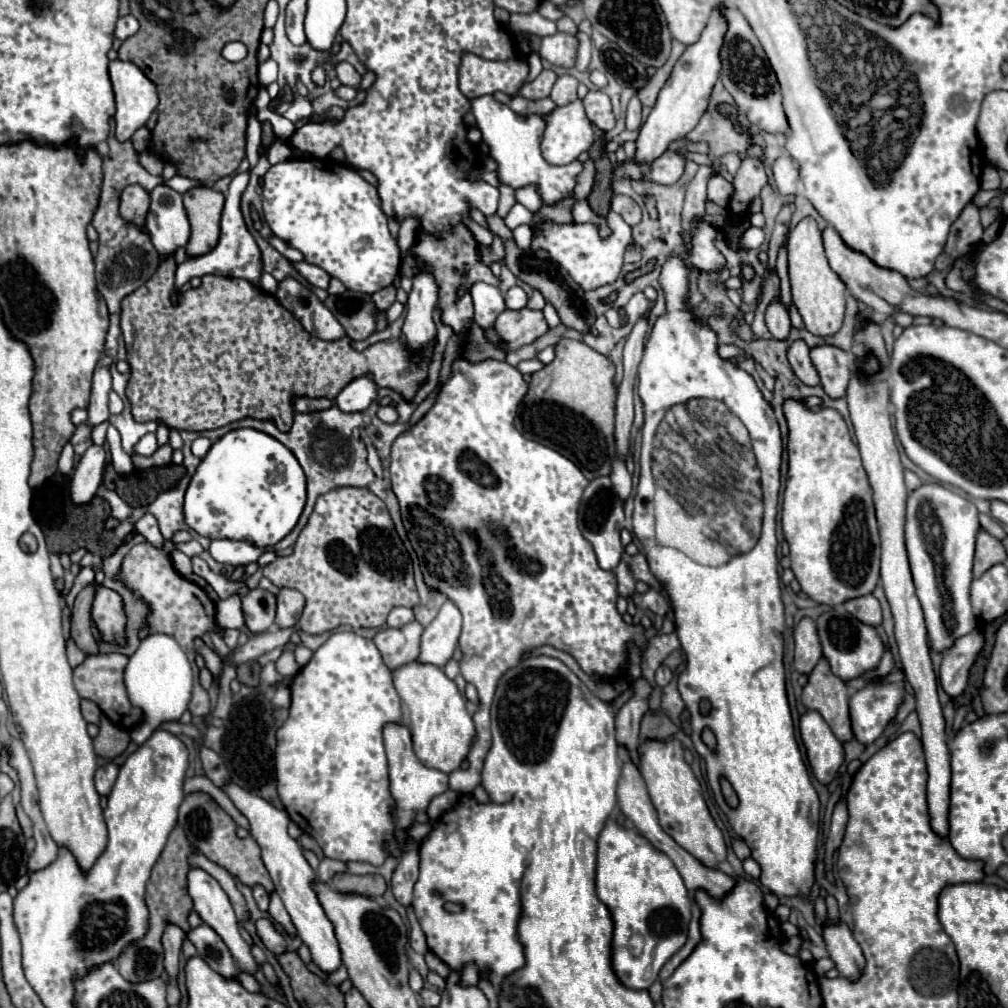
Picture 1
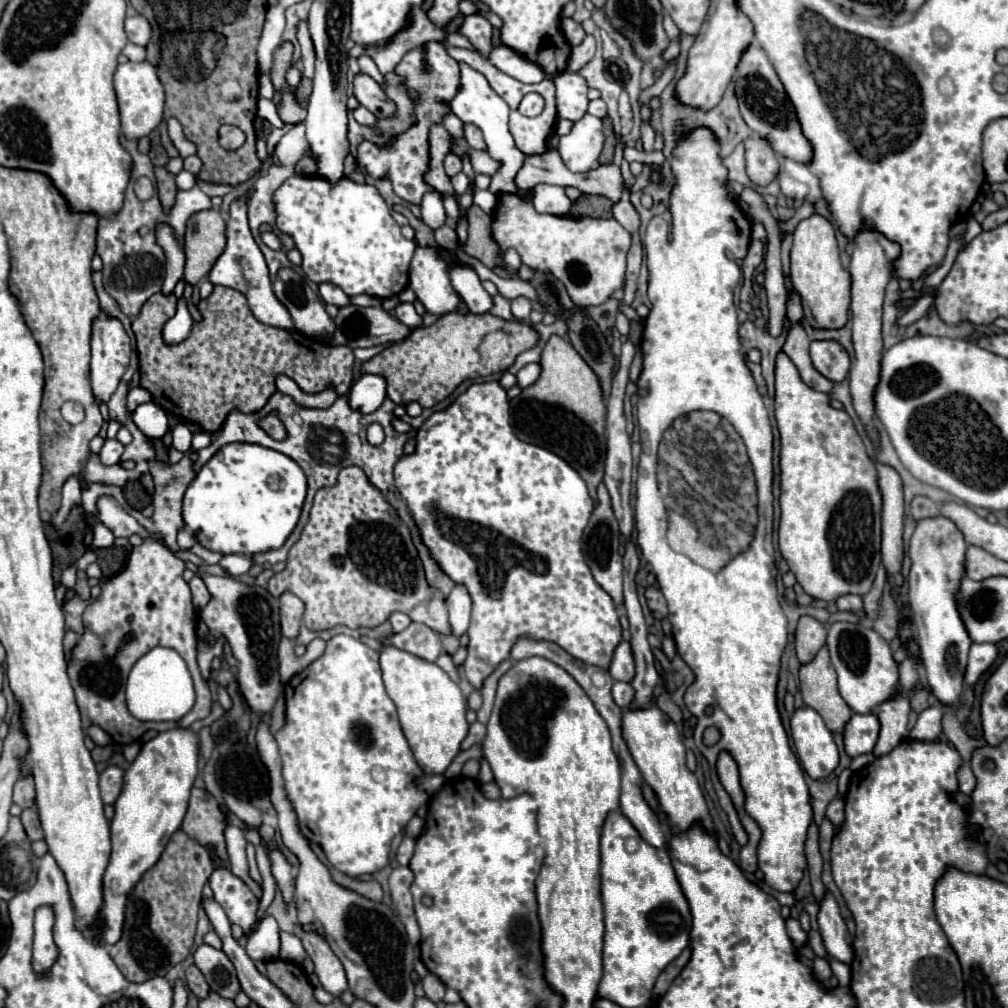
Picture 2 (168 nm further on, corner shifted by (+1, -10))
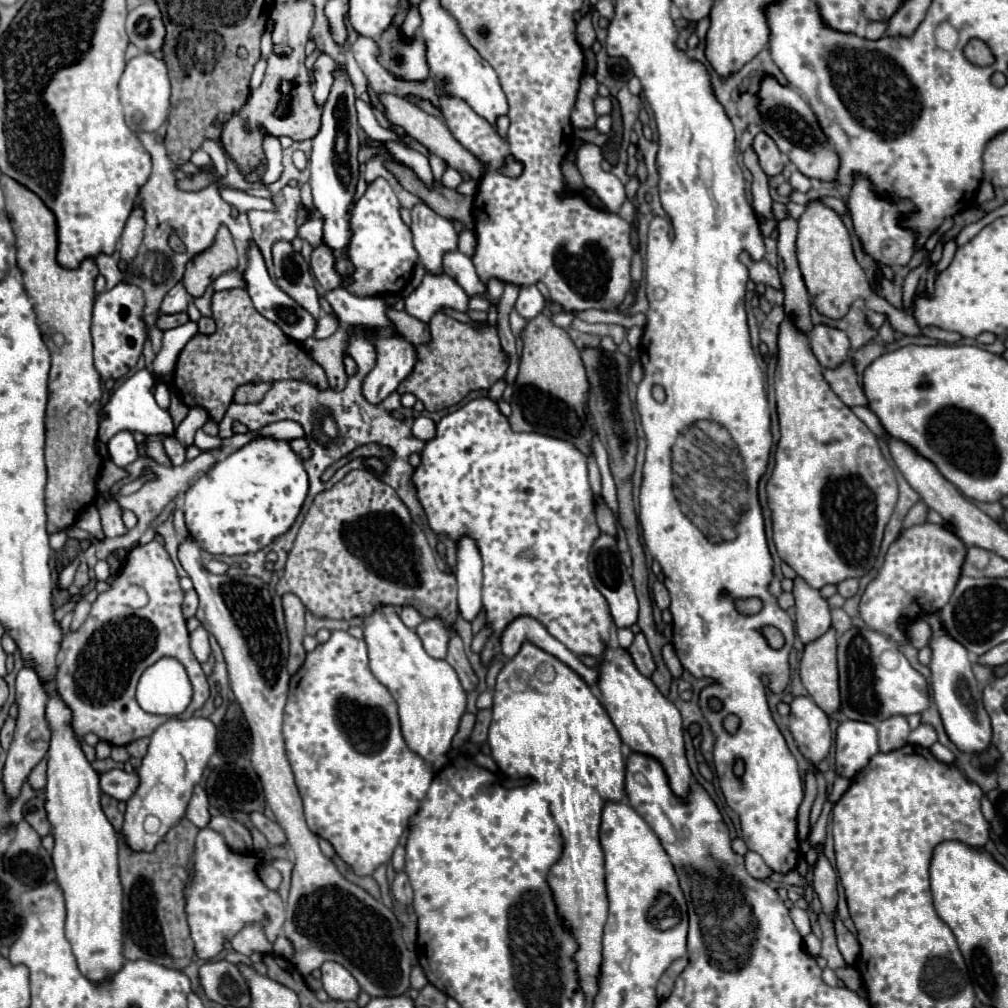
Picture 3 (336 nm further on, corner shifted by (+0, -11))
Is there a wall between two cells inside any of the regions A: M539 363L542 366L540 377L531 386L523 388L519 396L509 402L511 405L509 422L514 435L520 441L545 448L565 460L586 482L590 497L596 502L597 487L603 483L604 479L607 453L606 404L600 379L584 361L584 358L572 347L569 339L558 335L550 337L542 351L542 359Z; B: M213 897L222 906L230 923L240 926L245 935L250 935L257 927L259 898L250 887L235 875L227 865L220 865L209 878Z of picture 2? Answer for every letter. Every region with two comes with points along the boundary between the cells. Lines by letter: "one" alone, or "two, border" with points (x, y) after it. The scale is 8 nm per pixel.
A: one
B: one

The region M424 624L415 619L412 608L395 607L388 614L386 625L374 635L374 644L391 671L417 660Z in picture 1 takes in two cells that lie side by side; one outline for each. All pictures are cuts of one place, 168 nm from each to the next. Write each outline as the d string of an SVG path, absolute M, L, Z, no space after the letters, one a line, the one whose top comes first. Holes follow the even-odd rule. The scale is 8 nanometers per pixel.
M395 607L391 610L391 613L388 614L385 626L401 628L401 626L405 626L405 624L413 621L413 619L415 619L415 616L412 608Z
M416 619L401 628L382 627L374 635L374 644L391 671L417 660L420 653L424 624Z

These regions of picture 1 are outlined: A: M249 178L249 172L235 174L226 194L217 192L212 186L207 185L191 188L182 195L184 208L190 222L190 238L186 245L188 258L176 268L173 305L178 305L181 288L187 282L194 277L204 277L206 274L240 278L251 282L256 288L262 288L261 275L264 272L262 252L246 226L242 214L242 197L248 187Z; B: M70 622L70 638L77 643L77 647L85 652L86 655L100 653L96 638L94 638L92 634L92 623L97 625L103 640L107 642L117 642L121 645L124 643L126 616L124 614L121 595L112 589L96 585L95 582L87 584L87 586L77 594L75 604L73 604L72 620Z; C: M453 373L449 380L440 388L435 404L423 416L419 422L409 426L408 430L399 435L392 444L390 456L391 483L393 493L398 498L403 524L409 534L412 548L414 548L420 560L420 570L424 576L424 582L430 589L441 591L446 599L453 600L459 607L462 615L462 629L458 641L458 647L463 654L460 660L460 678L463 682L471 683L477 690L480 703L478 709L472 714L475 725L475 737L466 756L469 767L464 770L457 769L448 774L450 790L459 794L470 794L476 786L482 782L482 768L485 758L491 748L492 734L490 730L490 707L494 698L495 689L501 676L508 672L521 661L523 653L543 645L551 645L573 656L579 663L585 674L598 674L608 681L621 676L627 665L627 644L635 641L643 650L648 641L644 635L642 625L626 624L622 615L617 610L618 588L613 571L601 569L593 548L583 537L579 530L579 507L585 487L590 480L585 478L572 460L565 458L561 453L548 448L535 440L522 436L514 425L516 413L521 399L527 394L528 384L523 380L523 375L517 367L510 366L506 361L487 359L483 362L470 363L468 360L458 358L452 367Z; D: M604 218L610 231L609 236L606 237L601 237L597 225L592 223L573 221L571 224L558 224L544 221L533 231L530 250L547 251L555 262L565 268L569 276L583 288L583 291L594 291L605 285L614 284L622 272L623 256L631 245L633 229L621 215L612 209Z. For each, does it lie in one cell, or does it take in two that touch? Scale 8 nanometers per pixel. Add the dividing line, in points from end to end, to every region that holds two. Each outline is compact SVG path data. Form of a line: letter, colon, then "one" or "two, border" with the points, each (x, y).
A: two, border (225, 194), (219, 220), (217, 243), (208, 252), (188, 257)
B: two, border (96, 585), (90, 605), (90, 618), (92, 622)
C: one
D: one

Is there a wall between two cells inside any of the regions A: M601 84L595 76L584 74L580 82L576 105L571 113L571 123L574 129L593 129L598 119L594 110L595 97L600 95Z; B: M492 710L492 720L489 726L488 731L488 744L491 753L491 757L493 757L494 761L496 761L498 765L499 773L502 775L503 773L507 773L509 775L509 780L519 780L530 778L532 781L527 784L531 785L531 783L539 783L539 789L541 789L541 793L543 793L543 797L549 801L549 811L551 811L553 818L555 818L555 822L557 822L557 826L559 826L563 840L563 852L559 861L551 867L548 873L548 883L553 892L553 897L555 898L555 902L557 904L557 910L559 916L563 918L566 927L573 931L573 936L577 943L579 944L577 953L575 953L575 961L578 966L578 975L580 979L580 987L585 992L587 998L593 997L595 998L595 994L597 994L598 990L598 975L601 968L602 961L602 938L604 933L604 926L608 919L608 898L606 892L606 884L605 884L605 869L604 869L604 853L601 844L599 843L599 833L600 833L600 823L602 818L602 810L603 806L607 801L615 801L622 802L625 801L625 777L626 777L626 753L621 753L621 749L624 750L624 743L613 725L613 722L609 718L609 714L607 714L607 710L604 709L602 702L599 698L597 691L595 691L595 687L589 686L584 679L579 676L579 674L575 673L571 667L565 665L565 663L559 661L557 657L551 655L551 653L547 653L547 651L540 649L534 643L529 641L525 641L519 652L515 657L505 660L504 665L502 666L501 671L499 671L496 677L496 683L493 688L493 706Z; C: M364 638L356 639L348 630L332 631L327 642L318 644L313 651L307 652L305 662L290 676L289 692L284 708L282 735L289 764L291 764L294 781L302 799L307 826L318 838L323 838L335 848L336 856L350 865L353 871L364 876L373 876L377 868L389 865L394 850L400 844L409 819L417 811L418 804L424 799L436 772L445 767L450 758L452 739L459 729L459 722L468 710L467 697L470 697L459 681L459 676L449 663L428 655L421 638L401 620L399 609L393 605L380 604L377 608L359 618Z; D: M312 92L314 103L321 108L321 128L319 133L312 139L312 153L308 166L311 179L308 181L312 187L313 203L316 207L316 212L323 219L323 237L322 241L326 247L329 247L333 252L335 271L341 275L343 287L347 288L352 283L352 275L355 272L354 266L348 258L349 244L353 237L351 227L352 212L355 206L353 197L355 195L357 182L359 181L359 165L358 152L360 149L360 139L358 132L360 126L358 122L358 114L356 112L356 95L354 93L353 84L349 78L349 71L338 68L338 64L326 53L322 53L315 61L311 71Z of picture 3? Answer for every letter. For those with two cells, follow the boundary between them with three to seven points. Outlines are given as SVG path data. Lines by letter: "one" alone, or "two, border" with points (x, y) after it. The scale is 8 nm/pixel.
A: one
B: one
C: two, border (364, 638), (370, 672), (388, 690), (396, 703), (402, 739), (436, 771)
D: two, border (339, 69), (333, 73), (330, 92), (324, 104), (320, 107)

